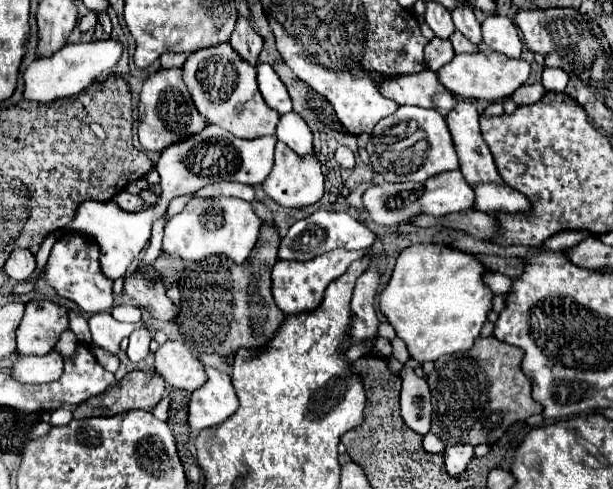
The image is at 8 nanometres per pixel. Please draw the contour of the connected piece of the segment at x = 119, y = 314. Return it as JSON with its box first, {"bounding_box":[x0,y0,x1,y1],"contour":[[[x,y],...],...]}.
{"bounding_box":[111,305,141,323],"contour":[[[117,305],[117,307],[113,307],[111,315],[117,321],[125,321],[125,323],[137,323],[137,321],[141,321],[141,311],[135,305]]]}

